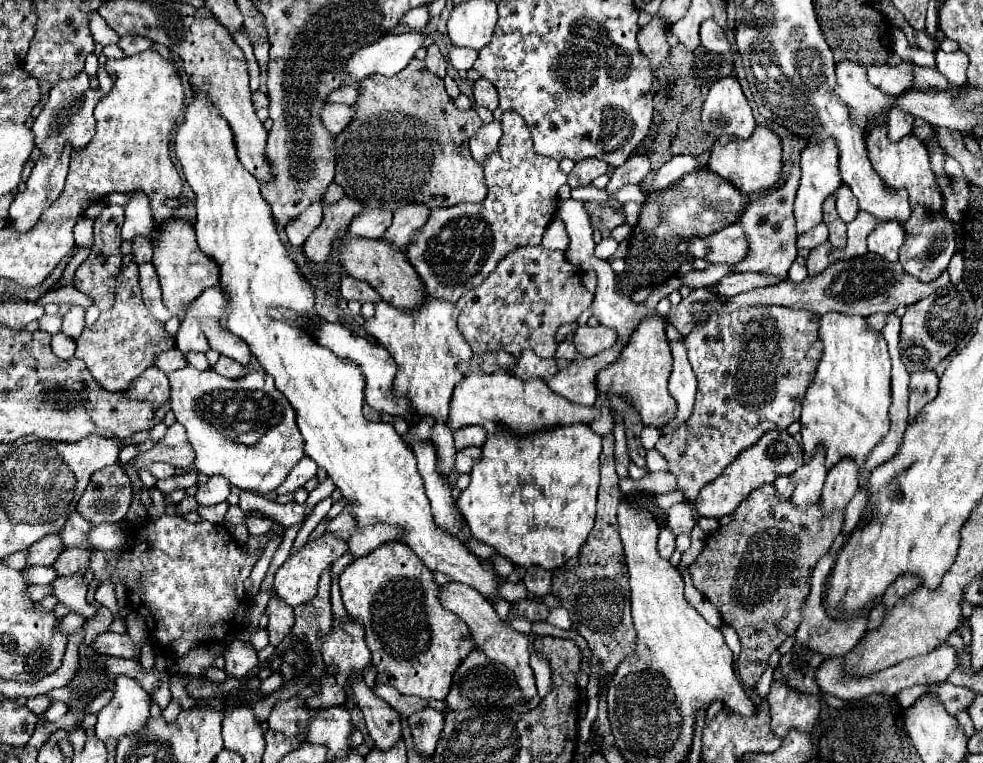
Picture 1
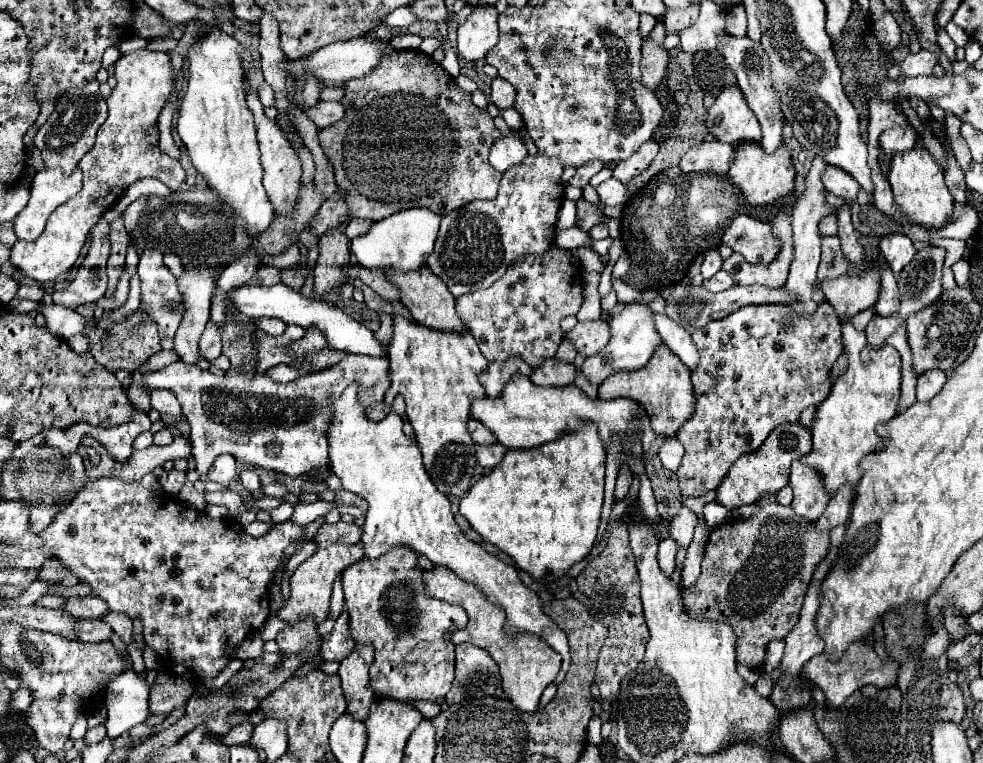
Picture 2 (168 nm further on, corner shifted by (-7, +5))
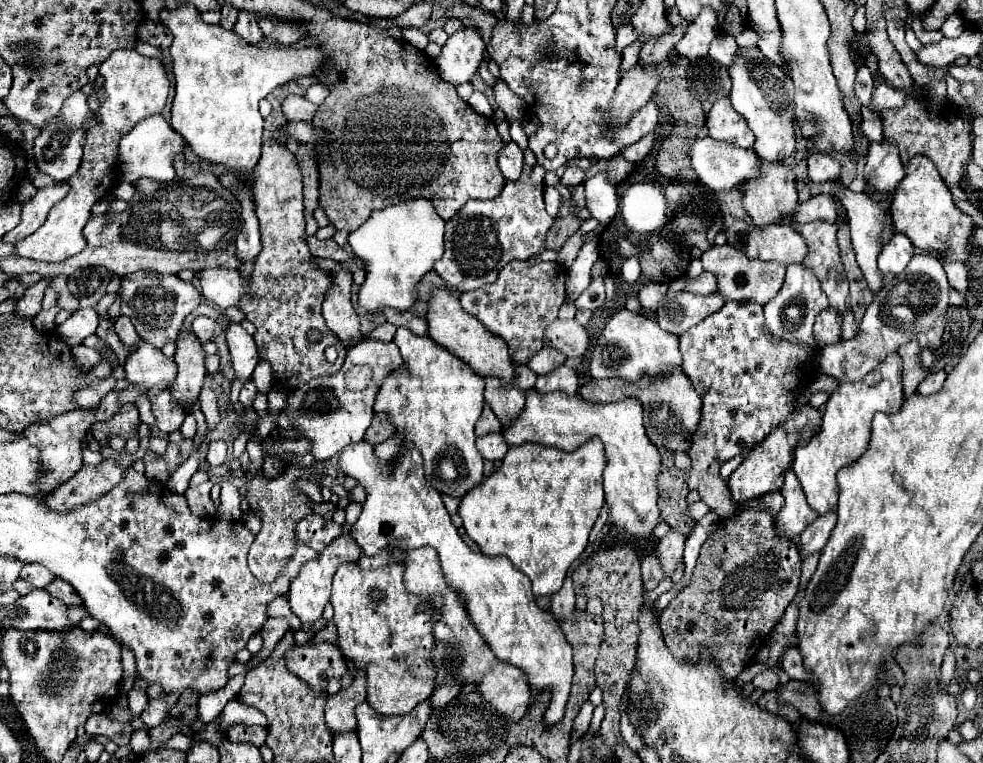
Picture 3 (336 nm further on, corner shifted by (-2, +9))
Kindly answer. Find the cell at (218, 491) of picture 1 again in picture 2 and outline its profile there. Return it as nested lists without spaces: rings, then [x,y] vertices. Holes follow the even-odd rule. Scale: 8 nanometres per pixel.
[[[222,453],[220,457],[216,457],[216,461],[212,463],[212,467],[208,471],[208,477],[216,483],[222,483],[224,487],[232,487],[236,477],[238,477],[234,457],[228,453]]]

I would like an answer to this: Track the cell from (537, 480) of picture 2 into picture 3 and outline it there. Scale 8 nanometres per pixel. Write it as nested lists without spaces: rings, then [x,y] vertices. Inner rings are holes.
[[[599,437],[589,439],[571,453],[539,443],[523,443],[519,447],[509,447],[501,469],[461,499],[459,515],[463,517],[463,527],[485,555],[509,557],[511,563],[517,565],[517,569],[531,579],[535,597],[551,595],[559,591],[569,565],[587,547],[591,527],[605,499],[601,479],[603,465],[603,443],[599,441]]]

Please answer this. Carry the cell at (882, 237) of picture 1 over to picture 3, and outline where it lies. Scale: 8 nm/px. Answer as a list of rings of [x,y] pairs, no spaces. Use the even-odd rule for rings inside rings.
[[[893,233],[891,239],[885,243],[881,255],[879,255],[879,269],[885,275],[899,275],[903,273],[903,269],[907,267],[907,263],[913,257],[913,245],[909,241],[909,237],[905,237],[903,233]]]

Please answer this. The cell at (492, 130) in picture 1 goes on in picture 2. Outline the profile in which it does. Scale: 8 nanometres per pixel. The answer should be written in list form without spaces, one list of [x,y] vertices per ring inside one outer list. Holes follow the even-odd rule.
[[[508,135],[508,137],[502,137],[500,141],[496,141],[490,149],[490,163],[500,171],[500,173],[506,173],[508,169],[520,165],[524,159],[526,159],[528,151],[526,151],[526,145],[522,143],[522,139],[514,137],[514,135]]]

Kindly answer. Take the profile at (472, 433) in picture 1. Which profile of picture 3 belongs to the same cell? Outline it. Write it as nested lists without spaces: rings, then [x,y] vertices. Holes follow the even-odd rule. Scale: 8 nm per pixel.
[[[485,405],[481,417],[479,417],[477,425],[475,425],[475,435],[477,435],[477,437],[483,437],[483,435],[487,435],[487,433],[495,433],[495,431],[501,431],[501,429],[503,429],[503,423],[493,415],[491,407]]]

